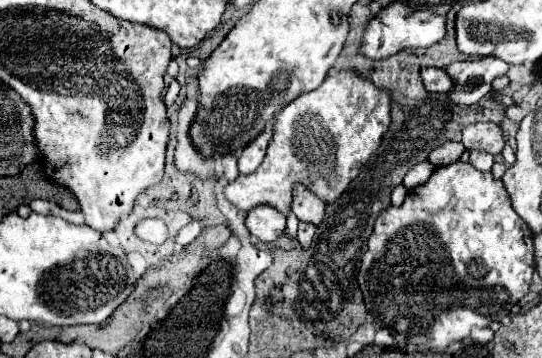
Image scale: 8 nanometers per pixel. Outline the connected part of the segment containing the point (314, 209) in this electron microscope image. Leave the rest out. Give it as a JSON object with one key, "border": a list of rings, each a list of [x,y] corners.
{"border":[[[295,186],[295,192],[293,192],[293,214],[299,220],[303,220],[303,222],[319,226],[323,222],[323,216],[325,216],[325,202],[319,200],[305,186]]]}

